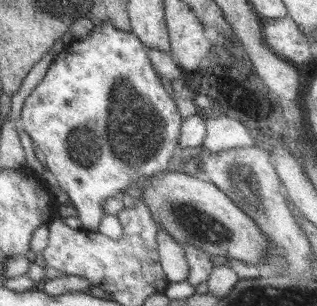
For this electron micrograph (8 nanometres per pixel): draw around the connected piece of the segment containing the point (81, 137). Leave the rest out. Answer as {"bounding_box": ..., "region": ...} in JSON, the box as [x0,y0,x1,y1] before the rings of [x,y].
{"bounding_box":[21,20,183,232],"region":[[[110,20],[101,24],[89,36],[74,40],[58,53],[42,82],[26,97],[21,111],[24,130],[46,154],[46,169],[66,191],[78,209],[81,228],[88,232],[98,231],[108,198],[120,197],[130,184],[169,170],[168,164],[178,150],[183,121],[146,54],[146,46],[133,33],[114,28]]]}

